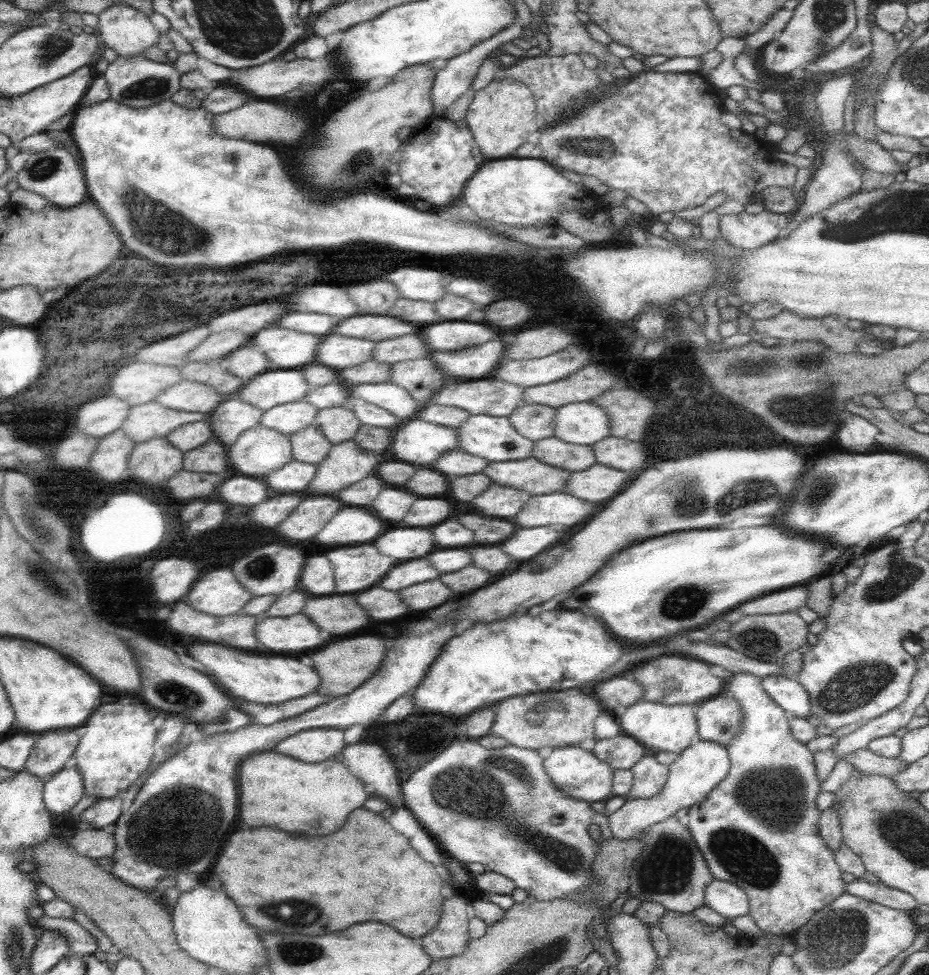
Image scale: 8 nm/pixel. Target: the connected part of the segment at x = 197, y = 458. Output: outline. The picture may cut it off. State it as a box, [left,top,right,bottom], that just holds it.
[182,438,227,474]

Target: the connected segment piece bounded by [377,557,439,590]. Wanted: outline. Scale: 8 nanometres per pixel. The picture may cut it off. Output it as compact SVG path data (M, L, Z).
M423 557L395 566L393 570L389 570L389 574L385 574L385 578L377 586L385 590L401 590L419 582L425 582L425 580L433 580L437 576L439 576L437 570L433 570L429 566L429 560Z

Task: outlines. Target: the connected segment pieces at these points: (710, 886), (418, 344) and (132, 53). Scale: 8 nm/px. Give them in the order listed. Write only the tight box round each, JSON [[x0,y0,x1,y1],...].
[[703,879,749,919],[371,334,429,364],[97,4,159,59]]

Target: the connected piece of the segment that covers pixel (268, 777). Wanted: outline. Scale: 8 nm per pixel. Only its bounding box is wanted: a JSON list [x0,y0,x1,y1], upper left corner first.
[237,752,367,836]

